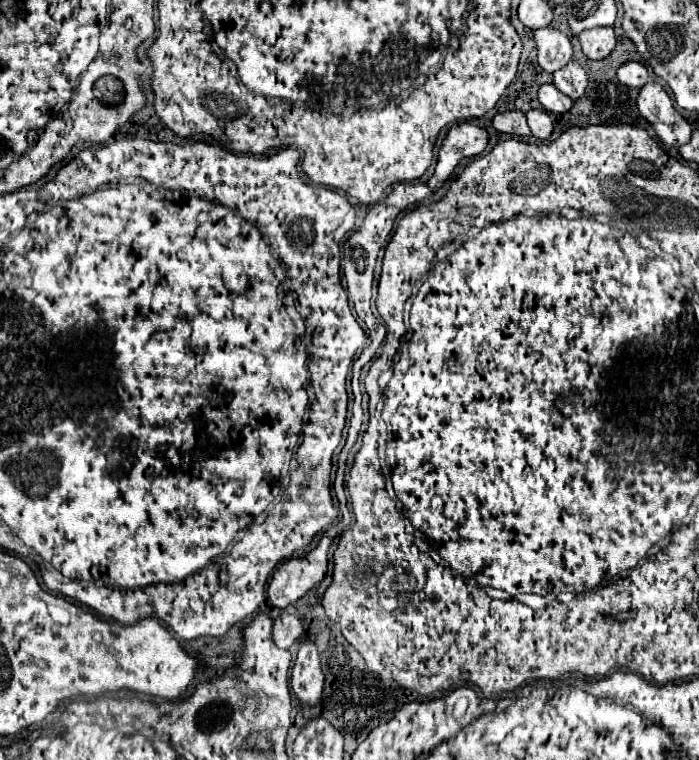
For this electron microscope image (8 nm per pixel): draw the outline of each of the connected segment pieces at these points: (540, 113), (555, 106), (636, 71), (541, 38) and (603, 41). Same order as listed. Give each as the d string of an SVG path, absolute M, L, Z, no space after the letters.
M534 108L534 110L528 110L526 116L528 116L528 126L532 128L532 134L536 138L546 140L552 134L554 126L552 126L552 118L548 112L544 112L542 108Z
M544 84L538 90L538 100L544 106L544 110L548 110L552 114L564 114L564 112L568 112L574 106L572 98L564 96L554 84Z
M626 62L618 68L618 80L630 88L642 88L648 82L648 70L642 62Z
M552 26L534 30L536 50L538 50L538 64L544 72L556 72L566 66L572 58L572 44L568 36Z
M590 28L584 30L580 36L580 44L584 54L590 60L602 60L614 50L614 30L612 28Z

